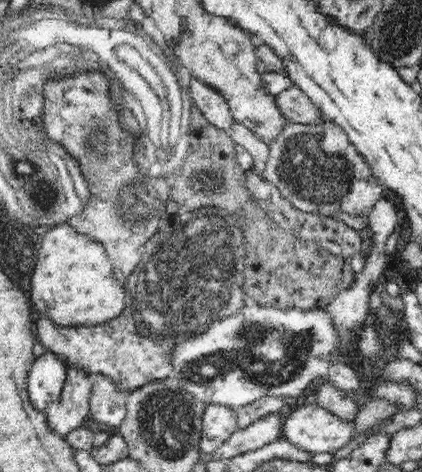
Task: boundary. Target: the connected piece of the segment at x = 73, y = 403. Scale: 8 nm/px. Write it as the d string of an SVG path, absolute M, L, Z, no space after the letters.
M69 366L68 382L61 398L49 405L44 411L47 427L57 437L68 439L73 430L83 428L83 423L90 417L89 375Z

